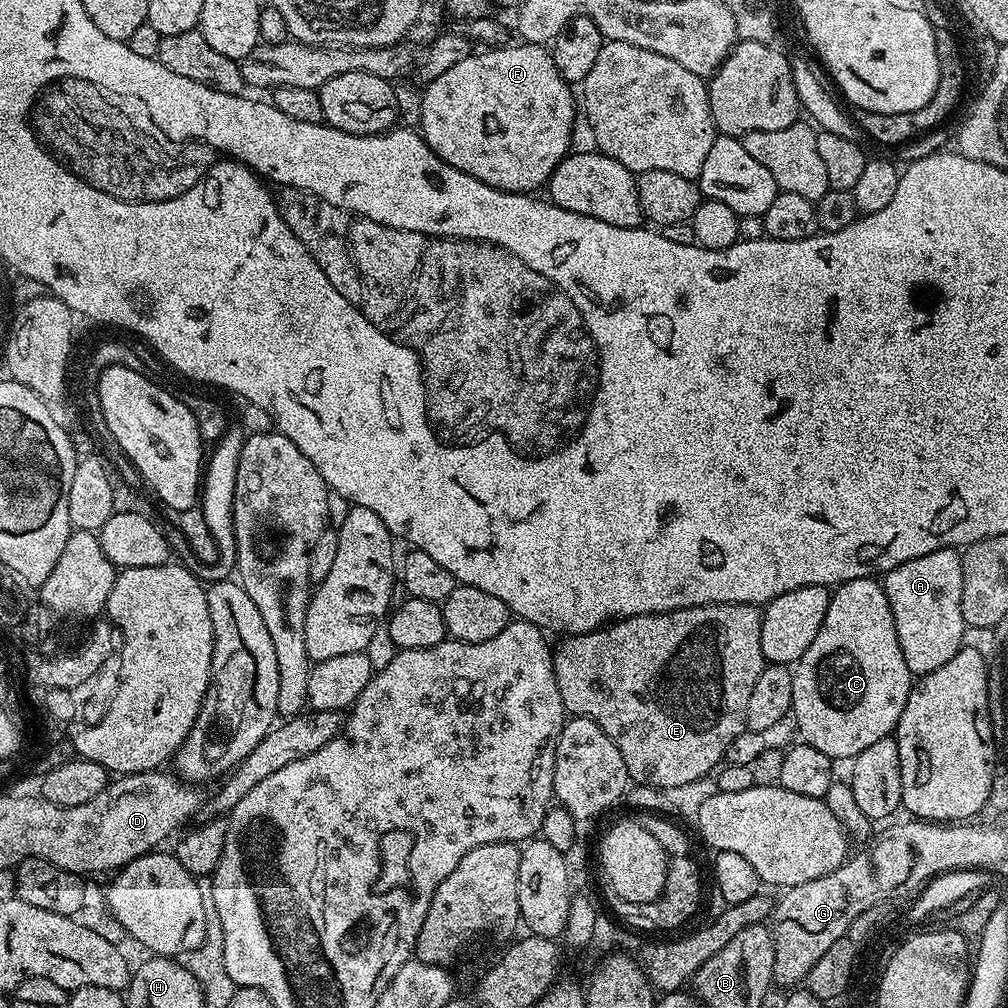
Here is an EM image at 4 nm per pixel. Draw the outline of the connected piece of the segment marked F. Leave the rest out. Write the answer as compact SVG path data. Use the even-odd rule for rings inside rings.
M516 42L513 48L508 47L492 46L487 50L477 51L471 56L462 58L462 62L458 62L458 66L450 66L450 70L446 70L446 74L438 74L438 78L427 81L425 88L428 89L425 90L424 97L420 100L418 131L430 146L430 150L434 150L434 154L438 154L438 158L442 158L442 162L454 166L454 170L462 170L466 174L478 178L478 182L486 182L486 186L494 186L503 192L532 194L537 191L535 188L543 189L547 185L556 167L565 156L569 155L570 149L573 147L573 145L571 146L572 127L576 124L576 116L578 120L578 104L577 101L576 104L572 101L573 89L568 81L562 79L558 74L558 66L554 66L554 58L547 47L523 42Z

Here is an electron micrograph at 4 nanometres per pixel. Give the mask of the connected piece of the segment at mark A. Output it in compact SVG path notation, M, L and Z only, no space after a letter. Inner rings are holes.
M943 548L934 550L934 554L902 562L902 566L883 573L882 583L894 616L894 630L898 630L906 666L910 666L917 677L938 670L938 666L946 666L965 643L960 558L957 549Z

